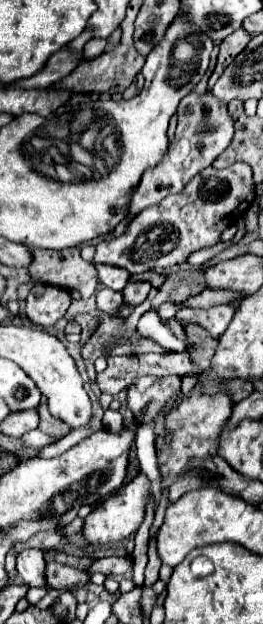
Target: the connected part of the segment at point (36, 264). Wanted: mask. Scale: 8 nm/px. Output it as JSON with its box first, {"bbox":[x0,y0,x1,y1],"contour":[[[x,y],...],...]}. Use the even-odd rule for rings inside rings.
{"bbox":[29,247,99,299],"contour":[[[69,247],[63,251],[31,251],[33,263],[29,275],[45,285],[57,285],[61,289],[75,289],[81,299],[89,299],[99,285],[97,271],[81,257],[81,247]]]}

